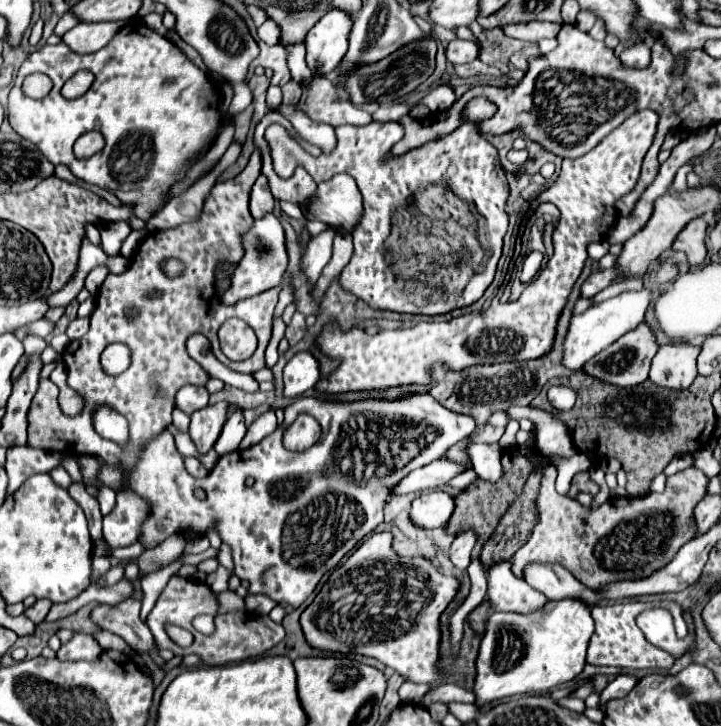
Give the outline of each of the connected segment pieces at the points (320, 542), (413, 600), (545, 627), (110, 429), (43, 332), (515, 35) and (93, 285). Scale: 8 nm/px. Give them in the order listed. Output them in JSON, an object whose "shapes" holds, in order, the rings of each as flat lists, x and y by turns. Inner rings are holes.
{"shapes":[[[426,393,410,395,410,397,400,399,400,401,376,401,376,399,368,399,368,401,354,401,354,403,336,403,336,401,324,401,324,399,318,399,318,397,300,397,300,399,296,399,292,405,288,405,288,407,284,409,284,423,282,423,272,435,264,437,258,445,254,445,254,447,250,447,250,449,232,451,232,453,222,455,222,457,218,459,218,463,214,465,214,469,210,469,210,473,208,473,206,477,202,477,202,479,196,479,196,477,193,477,186,471,184,459,182,459,182,455,178,453,178,449,176,449,176,445,174,445,174,437,172,437,168,431,164,431,164,433,152,437,152,439,142,447,136,465,132,465,130,469,124,467,122,463,118,463,118,465,104,465,104,467,100,467,100,471,98,471,98,481,100,481,102,485,114,489,116,493,124,489,124,483,126,483,132,491,138,489,138,493,140,493,140,485,142,485,142,497,150,503,150,515,146,517,146,521,144,521,144,525,142,525,142,529,140,529,140,537,138,537,138,541,144,545,144,549,154,549,154,547,158,547,166,537,170,537,170,535,174,535,174,533,192,533,192,535,206,537,206,533,214,527,214,529,218,531,222,543,226,543,226,545,232,549,234,573,236,573,240,579,248,579,248,581,250,581,250,591,248,591,248,593,250,593,250,595,266,595,266,597,274,599,276,603,286,603,286,605,290,605,290,607,296,609,296,607,300,607,300,605,312,595,312,591,316,589,316,585,320,583,320,579,324,577,324,573,328,573,330,569,334,569,334,567,342,561,342,557,344,557,350,549,354,549,354,547,364,539,364,535,368,535,370,531,374,531,374,529,380,525,380,519,384,521,384,505,386,505,386,501,390,499,394,485,398,485,398,481,402,481,402,477,406,477,410,471,420,469,422,465,428,465,428,463,440,459,452,445,456,445,458,441,466,439,472,431,474,431,474,419,472,419,472,417,468,417,468,415,458,415,458,413,454,413,454,411,448,411,448,409,442,407,434,397,428,397],[298,413,308,413,308,415,316,417,318,423,320,423,320,427,322,427,322,437,320,437,320,441,318,441,314,447,310,447,308,451,302,451,302,453,288,451,288,449,282,445,282,435,284,435,286,427,296,419],[248,477,254,479,254,485,252,485,252,487,246,485,246,479,248,479],[196,487,202,487,202,489,206,491,206,499,204,499,204,501,194,497,194,489,196,489]],[[380,531,368,537,344,563,336,567,320,593,306,607,300,617,306,641,312,647,334,653,360,653,382,661,386,667,398,671,414,683,438,683,444,671,438,667,440,659,440,615,448,609,460,589,456,577,440,573,426,557,400,557,392,549,392,533]],[[578,599,550,601,538,613,492,613,478,653,476,703,486,705,512,695,550,691,578,679,586,665,588,641,594,633,590,607]],[[98,405,92,415,94,429,103,438,114,441,118,445,126,445,129,438,128,422,124,416,110,409,110,405]],[[38,319,38,321,34,321,34,323,28,323,28,325,20,327,20,329,16,329,14,335,16,335,20,341,22,341,24,337,40,337,40,339,46,339,46,337,52,333,52,329,54,329,54,323,52,323,52,321,48,321,48,319]],[[530,21,530,23,518,23,518,25,504,25,504,35,520,41,540,41,544,37,556,37,560,25,548,23,548,21]],[[106,265,94,267,94,269,88,273,88,277,86,277,86,289,88,289,92,295,96,295,98,289,100,289,100,285,102,285,102,281,104,281,104,277,106,277,108,273,110,273,110,271,108,271]]]}

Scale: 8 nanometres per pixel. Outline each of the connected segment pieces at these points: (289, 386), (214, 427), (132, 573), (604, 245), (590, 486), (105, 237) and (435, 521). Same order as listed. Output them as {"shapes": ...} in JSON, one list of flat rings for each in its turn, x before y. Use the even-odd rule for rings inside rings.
{"shapes":[[[310,353,294,355,284,367,284,395,300,397,320,379,318,361]],[[216,403,192,413,190,437,200,455,206,455,214,447,222,431,222,425,226,421,226,409,228,409,228,403]],[[130,563,125,567,124,578,128,579,134,585,135,590,142,590,139,579,139,568,136,564]],[[606,239,598,241,598,243,590,243,588,245,588,255,590,255,590,259,598,261,598,259,602,259,608,253,608,249,610,249,610,243]],[[580,471,580,473,576,473,574,475,574,479,572,479,572,485,570,485,570,491,568,491,568,495,578,495,578,493,592,493,592,495,596,495,600,491,600,487,590,479,590,475,588,475,588,471]],[[120,221,120,223,104,225,104,227,100,227,100,231,102,231,102,251,108,257,116,257,120,253,124,239,132,231,132,227,128,221]],[[430,491,414,499,410,519,424,529,436,529,446,525,452,513,454,513,454,497,444,491]]]}

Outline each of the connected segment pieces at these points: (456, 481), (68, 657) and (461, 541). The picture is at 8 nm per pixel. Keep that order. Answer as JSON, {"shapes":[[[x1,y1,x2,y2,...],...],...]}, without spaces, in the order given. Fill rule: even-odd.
{"shapes":[[[474,470,464,471,449,481,449,485,455,488,465,489,477,478]],[[74,631,72,639,60,647,58,651,58,659,60,661,94,661,98,655,102,653,102,647,98,645,98,641,92,635]],[[462,531,460,535,456,535,452,547,450,547,450,561,458,567,458,569,466,569,470,563,470,553,474,549,476,543,476,533,474,531]]]}

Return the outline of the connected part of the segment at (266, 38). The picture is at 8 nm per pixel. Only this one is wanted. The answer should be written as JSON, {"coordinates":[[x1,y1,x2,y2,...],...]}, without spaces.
{"coordinates":[[268,19,266,23,262,23,257,30,258,37,268,45,276,45,280,39,280,29,276,21]]}

